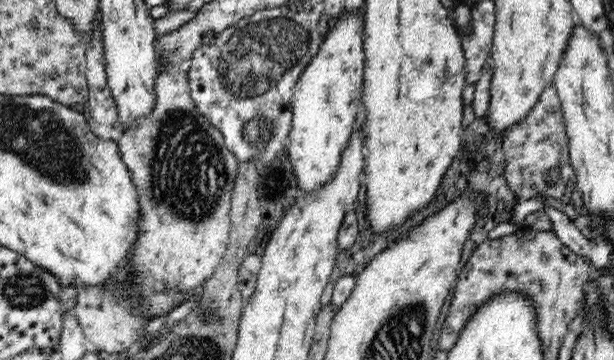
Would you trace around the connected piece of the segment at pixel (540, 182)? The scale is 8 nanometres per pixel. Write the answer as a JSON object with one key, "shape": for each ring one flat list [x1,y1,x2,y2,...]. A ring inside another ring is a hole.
{"shape":[[550,83,538,97,536,105,522,122,505,128,504,150,506,151,506,178,511,190,521,200,539,196,554,198,560,203,570,203,570,192,577,187,576,173,568,153,567,132,561,102,555,86],[550,168,560,168,562,180,556,187,547,186,544,172]]}

